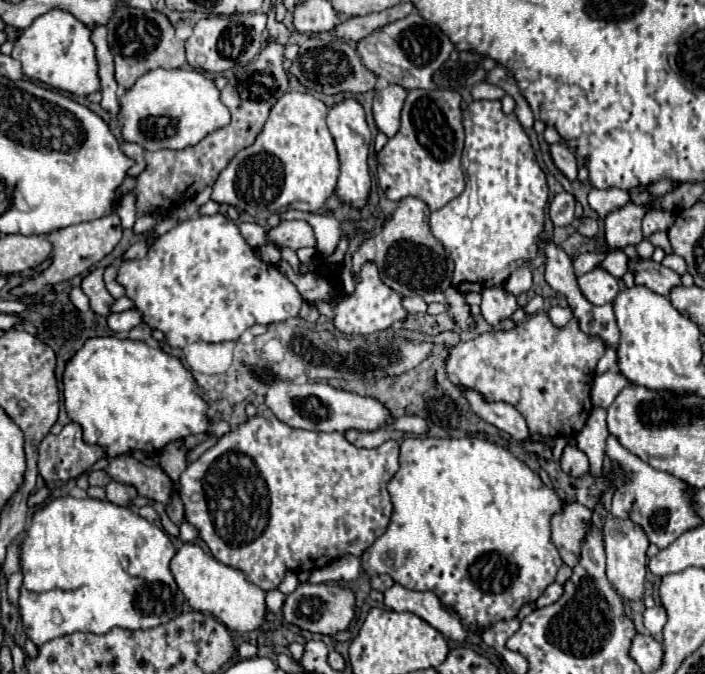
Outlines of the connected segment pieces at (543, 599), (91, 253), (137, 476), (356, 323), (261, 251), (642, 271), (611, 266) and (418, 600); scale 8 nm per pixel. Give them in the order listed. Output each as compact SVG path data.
M554 582L554 584L550 584L550 586L546 588L544 596L540 596L540 600L536 600L536 606L538 606L538 608L544 608L544 606L548 606L548 604L554 604L562 594L564 594L564 586L558 584L558 582Z
M116 214L98 218L98 220L92 220L92 222L68 226L68 228L62 228L62 230L56 230L56 232L48 234L48 240L54 246L54 250L52 250L52 266L48 270L44 270L38 278L26 282L24 286L14 288L12 294L18 296L18 298L22 298L26 294L34 294L34 292L42 290L46 284L52 286L56 282L70 280L76 274L86 272L88 268L92 268L94 264L98 264L104 256L108 256L114 250L114 246L120 242L120 238L122 238L122 224L120 224L120 218Z
M118 456L108 462L104 472L126 486L134 486L140 496L166 504L170 500L172 482L160 466L146 466L134 456Z
M370 262L364 264L364 268L360 272L360 278L356 280L354 294L350 298L342 298L342 292L336 290L336 296L338 298L332 300L334 312L336 312L334 324L344 334L372 334L376 330L386 330L394 322L398 322L406 316L406 310L402 308L402 296L392 292L388 286L382 284L376 266L370 264Z
M266 244L266 246L256 248L256 254L258 254L264 262L270 262L270 264L278 264L278 262L282 260L280 250L278 250L276 246L272 246L272 244Z
M642 258L628 260L628 270L634 274L636 284L646 286L652 292L658 292L662 296L668 296L670 288L680 284L680 276L674 270L662 266L654 260L642 260Z
M610 252L606 254L606 270L614 276L614 278L620 278L624 274L624 252Z
M394 584L384 592L384 604L394 612L412 612L420 616L450 640L464 642L466 638L466 630L460 624L456 612L444 608L440 600L432 596L432 592L412 592L400 584Z

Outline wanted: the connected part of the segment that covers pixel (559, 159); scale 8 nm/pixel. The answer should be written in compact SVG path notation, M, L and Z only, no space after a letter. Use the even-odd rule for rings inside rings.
M562 142L552 144L552 146L550 146L550 156L552 156L556 168L558 168L568 180L576 180L576 174L578 174L576 156L572 154L572 150L570 150L568 146L564 146Z

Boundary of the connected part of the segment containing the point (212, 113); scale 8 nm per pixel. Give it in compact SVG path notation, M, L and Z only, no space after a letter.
M150 70L124 92L120 106L124 140L136 142L144 150L184 150L196 146L210 132L230 124L230 110L222 104L220 90L214 86L212 78L206 78L198 70Z

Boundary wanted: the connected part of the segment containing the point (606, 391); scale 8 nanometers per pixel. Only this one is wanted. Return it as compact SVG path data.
M608 370L604 374L596 374L594 382L592 382L592 404L608 408L626 384L628 384L628 380L624 380L624 376L620 376L620 372Z

